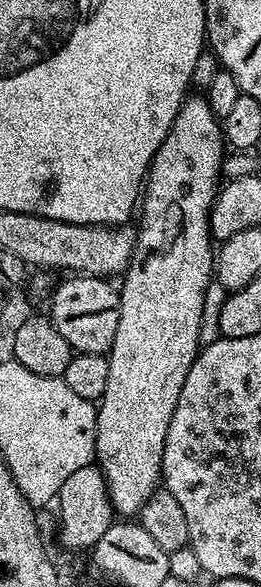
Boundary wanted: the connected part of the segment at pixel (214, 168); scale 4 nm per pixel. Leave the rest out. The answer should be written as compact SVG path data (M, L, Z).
M187 97L183 102L164 144L156 152L156 156L150 165L150 172L144 183L144 197L140 202L140 214L142 210L142 227L139 225L134 239L134 255L130 257L130 264L124 271L121 279L120 293L120 324L116 324L116 336L112 340L108 351L110 363L108 364L108 385L104 388L104 396L97 403L97 426L95 428L95 455L96 465L106 478L106 487L110 493L110 504L114 507L114 513L118 516L141 515L144 504L159 489L162 477L162 457L164 456L164 444L168 436L168 424L172 424L172 412L176 412L176 404L180 400L180 388L184 388L184 376L188 376L188 368L192 368L194 358L198 355L200 343L200 324L202 323L202 309L204 308L204 296L210 287L214 274L216 250L210 237L210 208L218 197L220 181L224 174L224 139L222 137L222 123L212 112L212 108L206 103L205 97Z

